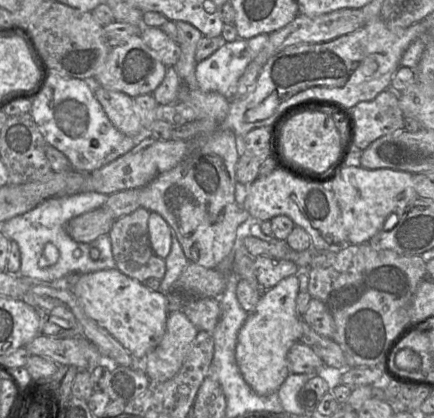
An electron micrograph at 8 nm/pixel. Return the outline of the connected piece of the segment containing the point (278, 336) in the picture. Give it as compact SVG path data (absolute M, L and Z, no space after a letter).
M297 275L286 277L271 289L262 291L259 302L253 311L247 312L248 316L238 332L236 362L244 380L258 395L277 392L290 374L287 354L302 335L301 316L296 310L298 293Z

